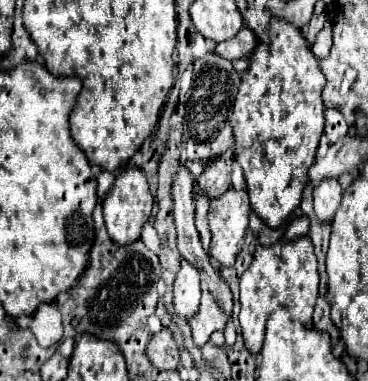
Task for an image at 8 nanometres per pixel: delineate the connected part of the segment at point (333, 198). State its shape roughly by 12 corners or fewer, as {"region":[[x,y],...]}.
{"region":[[325,179],[315,191],[315,215],[331,223],[341,205],[337,179]]}

